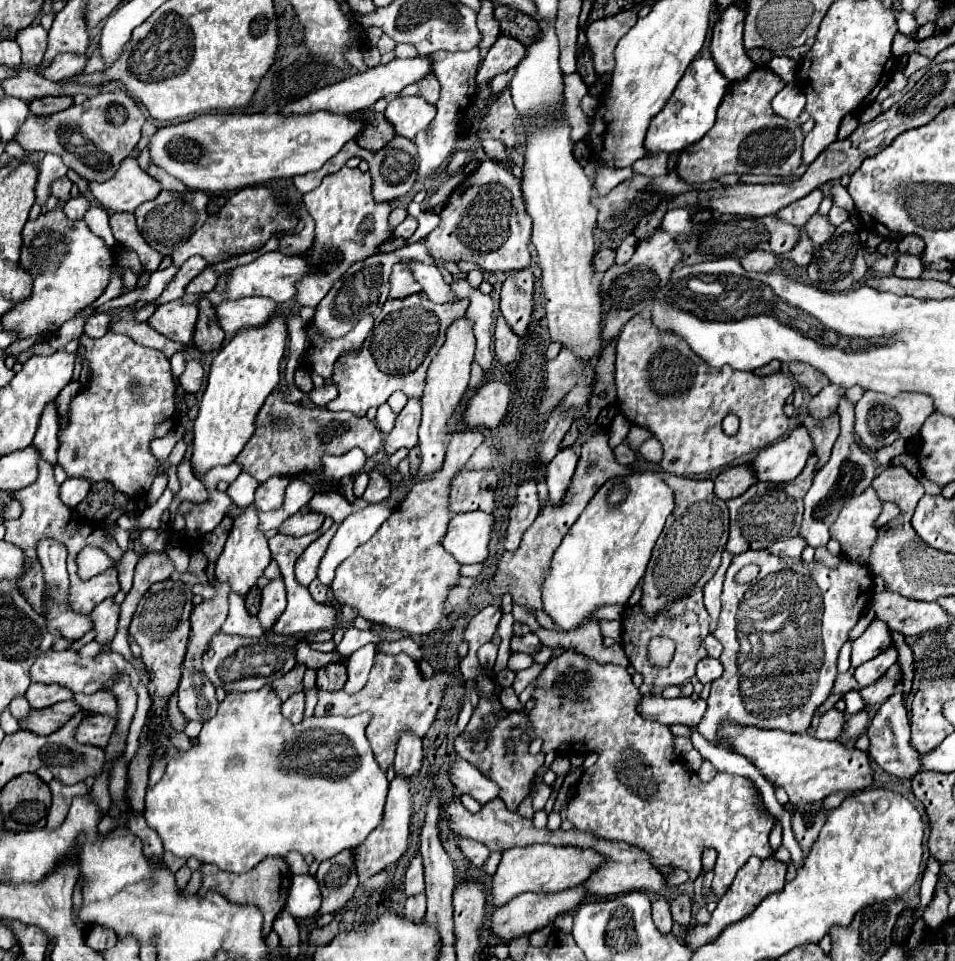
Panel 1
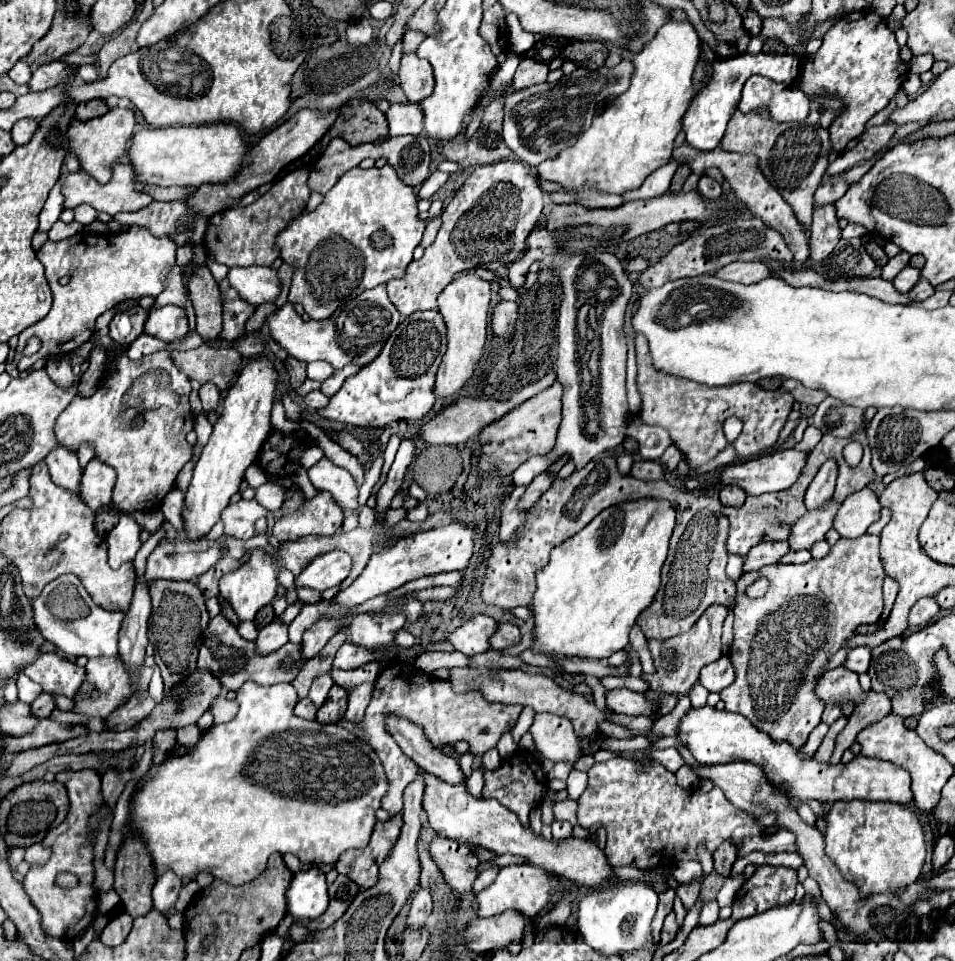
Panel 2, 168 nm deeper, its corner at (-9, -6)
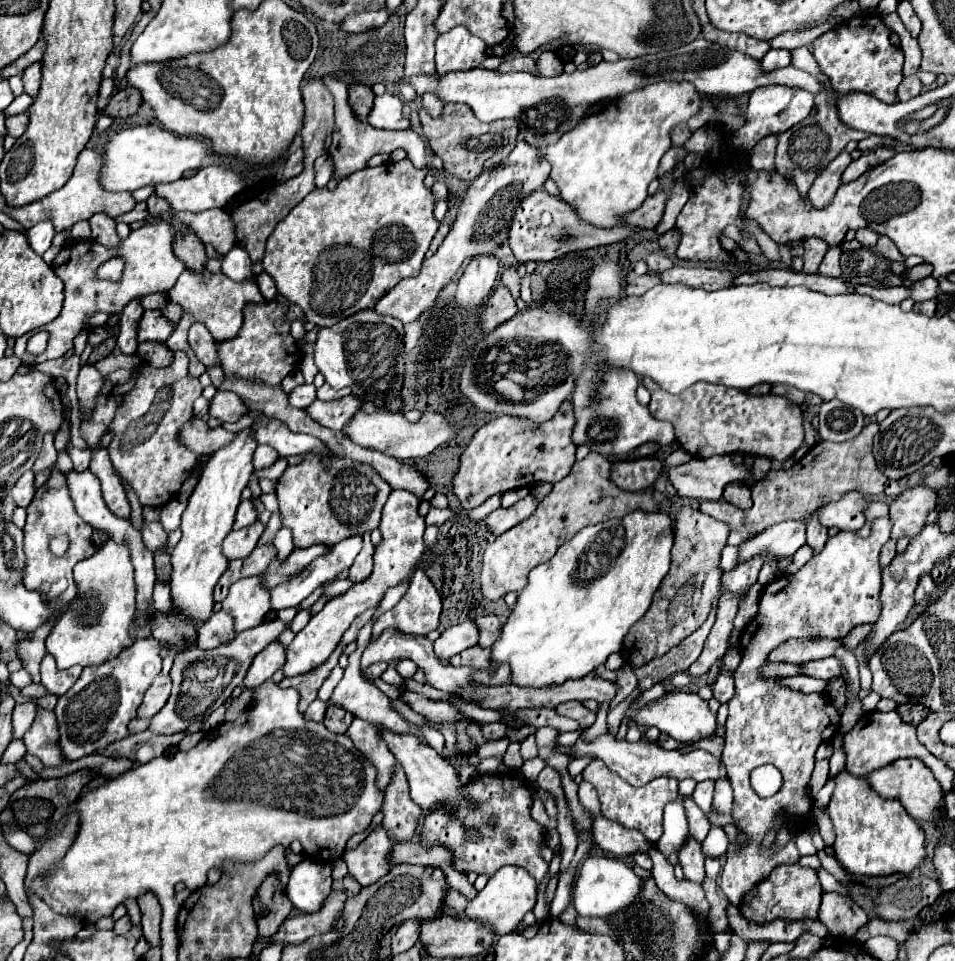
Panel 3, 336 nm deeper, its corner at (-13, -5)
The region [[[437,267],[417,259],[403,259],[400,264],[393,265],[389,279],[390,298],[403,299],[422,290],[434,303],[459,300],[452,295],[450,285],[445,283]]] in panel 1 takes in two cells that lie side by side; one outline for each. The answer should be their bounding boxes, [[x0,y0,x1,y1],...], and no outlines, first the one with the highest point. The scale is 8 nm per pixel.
[[400,259,459,304],[390,264,422,299]]

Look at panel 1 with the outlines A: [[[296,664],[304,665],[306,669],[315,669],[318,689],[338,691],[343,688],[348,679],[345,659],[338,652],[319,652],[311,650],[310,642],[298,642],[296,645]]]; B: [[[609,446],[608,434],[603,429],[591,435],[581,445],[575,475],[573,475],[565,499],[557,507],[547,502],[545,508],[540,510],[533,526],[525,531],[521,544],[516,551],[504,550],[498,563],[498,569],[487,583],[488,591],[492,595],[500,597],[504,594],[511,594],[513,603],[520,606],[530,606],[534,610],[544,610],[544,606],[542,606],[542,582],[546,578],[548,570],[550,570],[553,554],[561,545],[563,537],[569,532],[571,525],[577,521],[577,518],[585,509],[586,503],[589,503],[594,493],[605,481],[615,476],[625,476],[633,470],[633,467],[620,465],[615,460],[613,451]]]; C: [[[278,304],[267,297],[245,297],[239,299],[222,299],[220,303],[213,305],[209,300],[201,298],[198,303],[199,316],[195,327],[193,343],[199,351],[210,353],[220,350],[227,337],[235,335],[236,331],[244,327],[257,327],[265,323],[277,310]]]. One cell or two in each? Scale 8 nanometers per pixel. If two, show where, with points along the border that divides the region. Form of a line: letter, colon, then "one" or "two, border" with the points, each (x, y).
A: two, border (344, 660), (334, 660), (315, 669)
B: one
C: two, border (213, 305), (212, 308), (216, 322), (227, 336)

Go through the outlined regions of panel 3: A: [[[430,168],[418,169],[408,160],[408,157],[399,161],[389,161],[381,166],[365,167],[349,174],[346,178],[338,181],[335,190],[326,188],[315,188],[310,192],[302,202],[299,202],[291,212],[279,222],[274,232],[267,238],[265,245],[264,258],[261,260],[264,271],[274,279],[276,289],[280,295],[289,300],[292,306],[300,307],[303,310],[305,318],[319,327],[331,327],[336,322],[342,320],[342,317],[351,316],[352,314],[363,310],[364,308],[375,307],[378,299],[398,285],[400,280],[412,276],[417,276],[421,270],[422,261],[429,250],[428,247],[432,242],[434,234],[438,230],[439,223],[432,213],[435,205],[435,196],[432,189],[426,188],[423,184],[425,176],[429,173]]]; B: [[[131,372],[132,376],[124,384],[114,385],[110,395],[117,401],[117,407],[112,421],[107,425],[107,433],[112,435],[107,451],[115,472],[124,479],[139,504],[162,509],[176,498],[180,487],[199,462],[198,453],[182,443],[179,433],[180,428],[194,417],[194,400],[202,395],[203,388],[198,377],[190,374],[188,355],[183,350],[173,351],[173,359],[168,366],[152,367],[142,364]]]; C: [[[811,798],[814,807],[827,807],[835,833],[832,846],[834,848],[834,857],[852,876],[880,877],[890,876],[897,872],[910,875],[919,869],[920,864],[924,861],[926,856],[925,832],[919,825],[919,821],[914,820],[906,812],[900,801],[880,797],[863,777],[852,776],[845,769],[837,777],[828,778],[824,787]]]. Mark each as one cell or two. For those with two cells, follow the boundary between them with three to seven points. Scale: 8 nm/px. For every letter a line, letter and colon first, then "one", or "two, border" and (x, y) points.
A: one
B: one
C: two, border (836, 777), (834, 779), (833, 792), (827, 806)

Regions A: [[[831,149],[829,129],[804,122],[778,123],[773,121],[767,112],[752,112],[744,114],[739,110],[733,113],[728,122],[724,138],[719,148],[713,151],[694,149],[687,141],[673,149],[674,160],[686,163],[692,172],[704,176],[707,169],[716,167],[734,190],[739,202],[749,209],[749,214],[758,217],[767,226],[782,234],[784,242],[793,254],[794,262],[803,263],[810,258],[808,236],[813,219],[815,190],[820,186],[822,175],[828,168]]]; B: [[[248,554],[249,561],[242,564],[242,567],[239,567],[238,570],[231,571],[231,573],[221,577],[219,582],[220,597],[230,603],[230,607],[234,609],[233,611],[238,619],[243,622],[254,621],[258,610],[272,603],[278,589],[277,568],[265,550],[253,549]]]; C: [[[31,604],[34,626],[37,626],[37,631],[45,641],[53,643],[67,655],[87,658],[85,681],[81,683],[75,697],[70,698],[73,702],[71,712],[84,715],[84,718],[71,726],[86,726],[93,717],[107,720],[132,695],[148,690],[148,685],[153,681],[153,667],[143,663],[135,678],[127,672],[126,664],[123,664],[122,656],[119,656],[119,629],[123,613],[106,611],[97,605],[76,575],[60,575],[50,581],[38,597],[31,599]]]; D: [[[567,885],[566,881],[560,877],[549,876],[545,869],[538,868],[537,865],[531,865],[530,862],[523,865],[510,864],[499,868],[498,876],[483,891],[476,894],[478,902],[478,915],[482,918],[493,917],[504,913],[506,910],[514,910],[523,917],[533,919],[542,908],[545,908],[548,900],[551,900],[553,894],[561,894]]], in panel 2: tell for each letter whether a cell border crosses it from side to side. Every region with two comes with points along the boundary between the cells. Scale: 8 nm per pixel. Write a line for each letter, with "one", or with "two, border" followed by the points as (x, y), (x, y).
A: two, border (719, 148), (753, 154), (758, 159), (761, 173), (792, 208), (793, 215), (807, 237)
B: one
C: one
D: one

